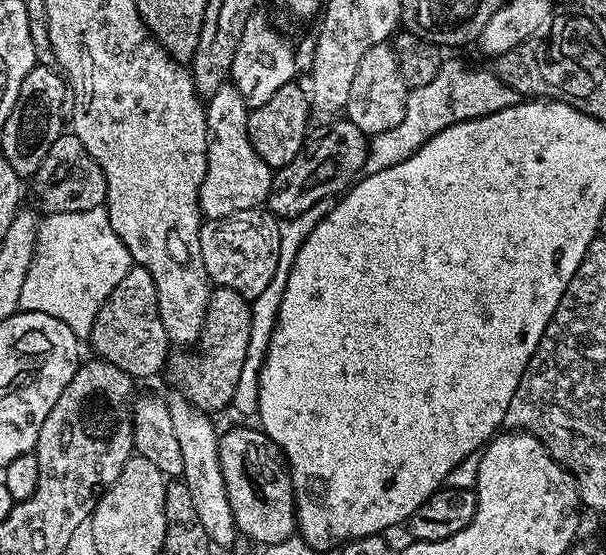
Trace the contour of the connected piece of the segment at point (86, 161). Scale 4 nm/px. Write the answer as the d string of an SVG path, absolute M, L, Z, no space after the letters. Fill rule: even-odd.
M64 131L56 139L56 143L52 143L48 155L44 155L44 163L32 178L32 184L34 193L38 196L37 208L46 215L92 211L103 208L106 203L104 171L100 171L96 159L88 155L84 143L80 143L80 139L73 131Z

